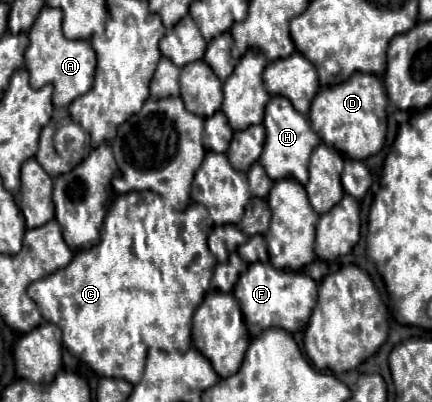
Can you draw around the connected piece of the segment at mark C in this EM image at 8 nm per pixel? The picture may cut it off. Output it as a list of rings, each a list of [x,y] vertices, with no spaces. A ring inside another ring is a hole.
[[[130,191],[130,193],[118,195],[114,199],[114,203],[110,205],[106,217],[104,217],[104,225],[102,225],[102,231],[100,231],[100,241],[96,245],[92,245],[90,249],[78,251],[68,267],[58,269],[54,273],[50,273],[50,275],[34,281],[28,287],[28,295],[40,307],[42,317],[48,323],[54,323],[54,325],[60,327],[60,331],[62,331],[62,343],[64,343],[64,347],[74,357],[78,357],[80,361],[88,363],[102,377],[124,377],[126,381],[130,381],[132,385],[136,385],[136,381],[140,381],[140,377],[142,377],[146,351],[150,347],[164,349],[166,353],[176,353],[176,351],[184,351],[184,349],[192,347],[192,317],[194,317],[194,311],[198,309],[198,305],[204,299],[204,293],[206,293],[206,289],[210,285],[212,265],[216,265],[216,259],[212,257],[212,253],[208,249],[208,243],[206,243],[208,233],[210,233],[208,211],[200,203],[192,203],[184,211],[166,211],[166,207],[162,205],[162,197],[158,193],[152,193],[152,191]]]

